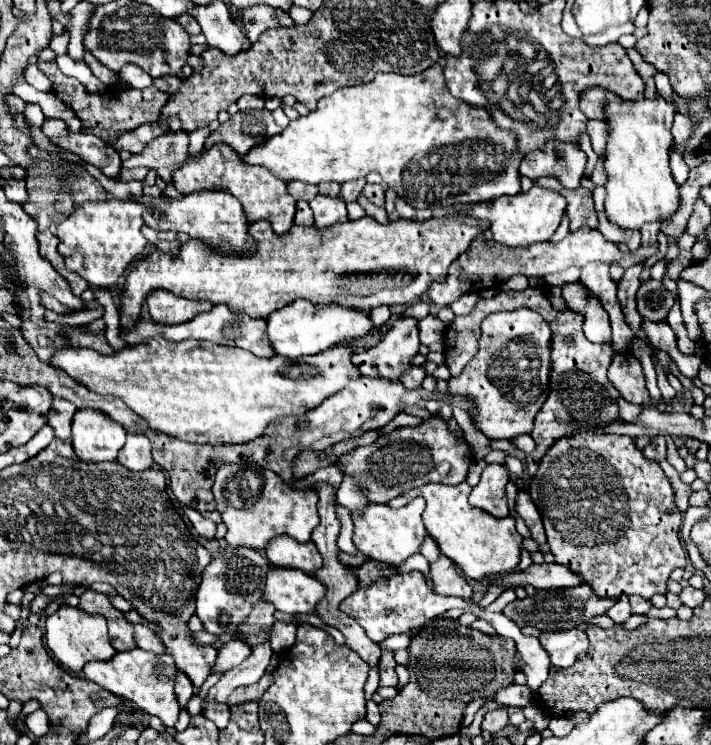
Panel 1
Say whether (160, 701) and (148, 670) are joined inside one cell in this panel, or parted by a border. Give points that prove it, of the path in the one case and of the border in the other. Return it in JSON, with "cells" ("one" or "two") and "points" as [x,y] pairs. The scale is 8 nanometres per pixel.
{"cells":"one","points":[[159,707],[144,690]]}

